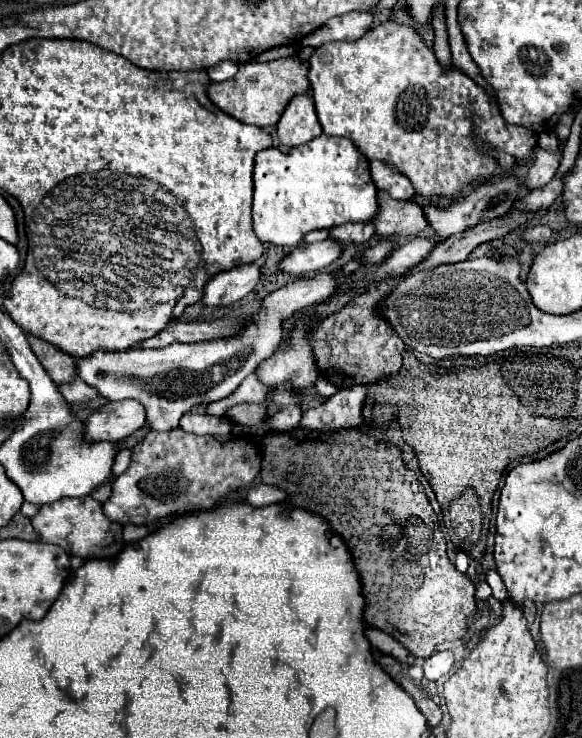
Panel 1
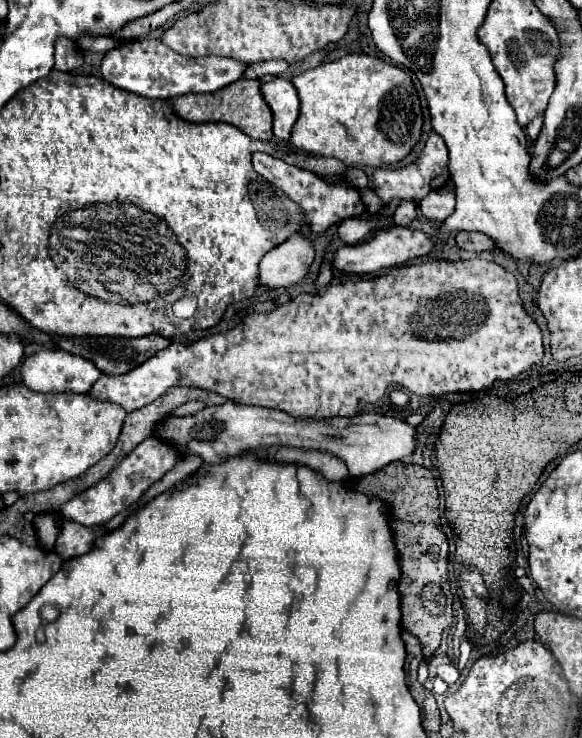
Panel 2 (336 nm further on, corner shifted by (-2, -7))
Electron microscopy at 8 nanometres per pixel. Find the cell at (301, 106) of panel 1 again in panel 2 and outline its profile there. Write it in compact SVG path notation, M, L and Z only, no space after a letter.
M274 78L262 84L262 98L274 114L274 136L280 140L290 140L292 126L298 118L298 94L290 80Z

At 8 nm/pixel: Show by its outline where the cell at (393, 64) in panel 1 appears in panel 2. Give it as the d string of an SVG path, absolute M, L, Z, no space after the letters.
M348 54L336 62L320 64L314 70L298 74L292 80L300 98L300 116L294 124L290 142L310 154L332 156L346 166L386 168L398 164L416 146L422 134L422 112L412 76L376 56Z

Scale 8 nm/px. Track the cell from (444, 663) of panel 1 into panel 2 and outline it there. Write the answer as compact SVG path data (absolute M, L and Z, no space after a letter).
M442 664L442 666L438 666L438 676L440 676L448 686L452 686L452 684L460 678L460 674L458 674L458 670L456 670L454 664Z

